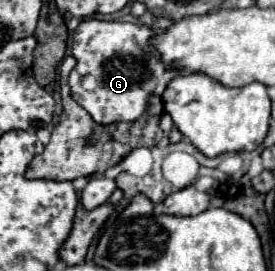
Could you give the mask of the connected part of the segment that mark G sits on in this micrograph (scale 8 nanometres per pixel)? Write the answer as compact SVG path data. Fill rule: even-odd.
M86 19L74 31L72 55L76 57L76 67L70 75L72 99L84 107L92 119L100 125L110 125L118 121L136 121L148 97L162 95L164 87L172 77L178 75L176 69L166 71L158 51L148 45L148 39L154 35L154 29L146 25L120 23L120 21L98 21ZM92 75L90 85L84 77Z

